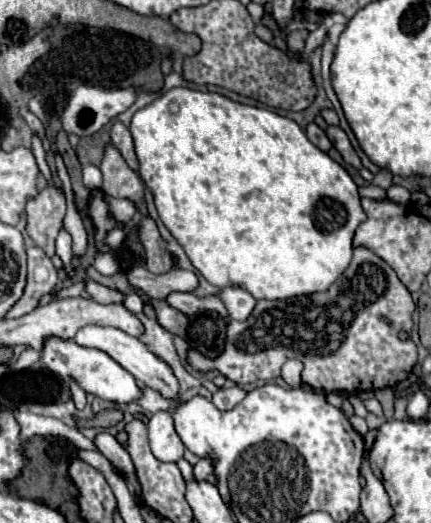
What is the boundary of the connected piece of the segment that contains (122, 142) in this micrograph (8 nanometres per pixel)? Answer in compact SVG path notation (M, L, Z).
M115 122L111 128L111 142L115 142L115 148L121 152L121 156L127 160L129 168L137 170L137 156L133 150L133 138L129 134L129 128L123 126L121 122Z

